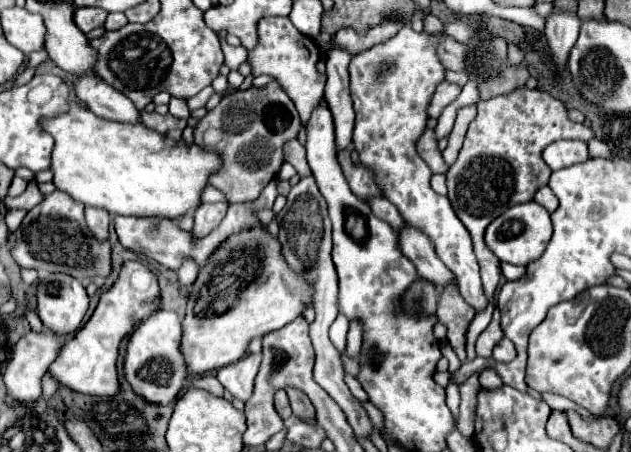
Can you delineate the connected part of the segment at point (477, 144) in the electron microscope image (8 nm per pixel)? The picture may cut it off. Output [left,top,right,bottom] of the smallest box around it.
[446,87,596,360]

